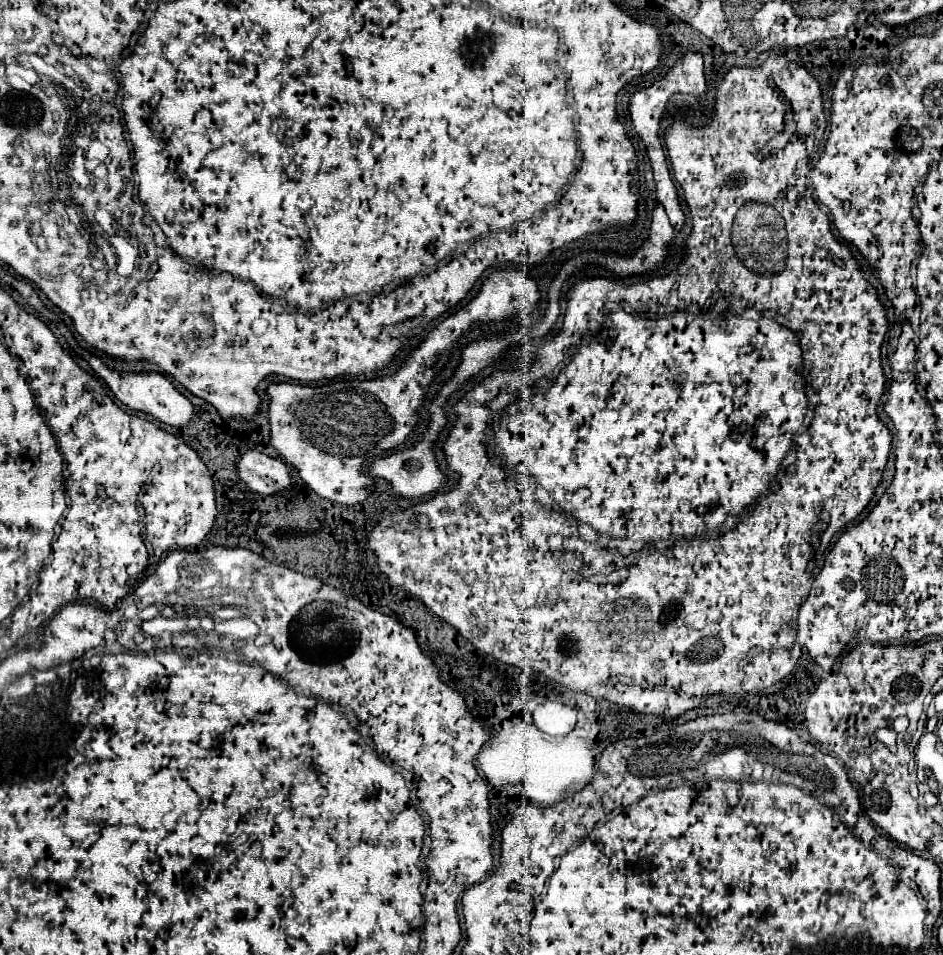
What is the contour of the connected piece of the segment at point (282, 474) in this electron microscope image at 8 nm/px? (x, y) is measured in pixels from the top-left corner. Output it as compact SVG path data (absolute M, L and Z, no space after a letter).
M247 451L237 463L237 475L251 491L259 495L275 495L291 487L291 475L283 461L259 451Z

